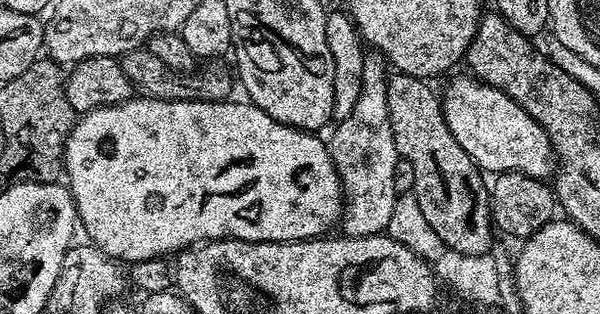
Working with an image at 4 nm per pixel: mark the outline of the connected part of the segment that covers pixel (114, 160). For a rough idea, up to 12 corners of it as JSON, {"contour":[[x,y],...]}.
{"contour":[[132,97],[63,147],[86,238],[134,265],[317,239],[318,134]]}

